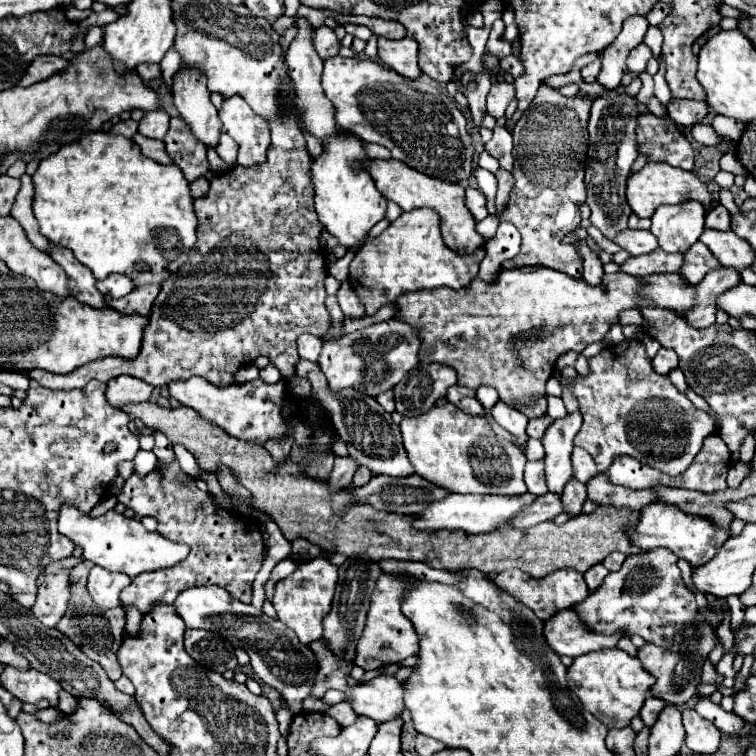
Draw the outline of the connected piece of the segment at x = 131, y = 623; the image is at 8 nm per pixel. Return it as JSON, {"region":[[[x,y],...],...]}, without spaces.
{"region":[[[126,609],[126,633],[128,635],[136,635],[138,633],[140,619],[142,619],[142,613],[138,609]]]}

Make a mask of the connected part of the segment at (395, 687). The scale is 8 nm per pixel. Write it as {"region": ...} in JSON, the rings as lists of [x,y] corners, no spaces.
{"region":[[[380,675],[368,683],[352,687],[352,709],[376,723],[392,721],[404,715],[404,683],[394,675]]]}

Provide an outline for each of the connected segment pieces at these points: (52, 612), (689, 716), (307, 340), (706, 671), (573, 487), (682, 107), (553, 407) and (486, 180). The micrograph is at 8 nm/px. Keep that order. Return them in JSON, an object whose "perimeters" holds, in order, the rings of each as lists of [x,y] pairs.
{"perimeters":[[[[60,571],[56,575],[44,575],[38,587],[36,603],[30,607],[32,613],[46,627],[56,627],[56,623],[64,617],[70,601],[70,581],[68,571]]],[[[694,709],[682,711],[682,723],[686,729],[686,745],[694,753],[716,753],[722,733],[712,721],[700,717]]],[[[302,333],[300,341],[298,341],[298,353],[302,359],[308,361],[316,361],[318,355],[322,351],[322,339],[320,337],[312,337],[310,333]]],[[[704,661],[702,671],[700,671],[700,681],[702,681],[702,683],[714,683],[716,677],[718,677],[716,665],[714,665],[712,661]]],[[[572,479],[572,481],[564,487],[564,491],[562,491],[562,503],[564,503],[568,515],[578,515],[578,513],[582,513],[582,503],[584,503],[584,499],[586,499],[586,485],[580,483],[580,481],[576,481],[576,479]]],[[[672,99],[668,105],[668,115],[678,125],[696,125],[702,123],[708,115],[706,101],[676,101]]],[[[548,395],[546,399],[548,399],[548,411],[546,411],[546,413],[548,413],[552,419],[560,419],[560,417],[564,417],[564,413],[566,413],[566,407],[564,407],[562,399],[558,399],[558,397],[552,397],[552,395]]],[[[476,167],[476,169],[474,169],[474,177],[476,177],[476,181],[478,181],[478,189],[484,193],[486,201],[488,201],[488,213],[496,213],[496,209],[494,209],[496,177],[494,177],[490,171],[482,169],[482,167]]]]}

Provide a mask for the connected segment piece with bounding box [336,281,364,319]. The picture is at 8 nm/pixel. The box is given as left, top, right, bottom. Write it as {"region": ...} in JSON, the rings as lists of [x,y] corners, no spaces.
{"region":[[[344,281],[344,283],[340,285],[336,297],[338,297],[338,303],[340,303],[340,307],[342,307],[342,311],[344,311],[346,317],[352,317],[352,319],[354,319],[354,317],[362,317],[362,315],[364,315],[364,307],[362,307],[360,299],[356,297],[356,293],[354,293],[354,289],[350,287],[348,281]]]}

